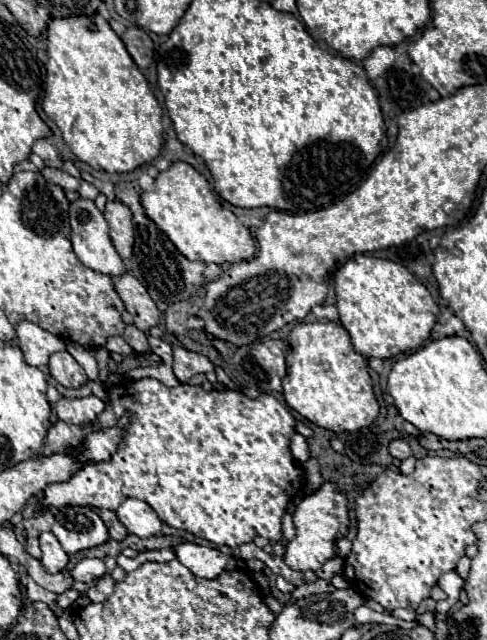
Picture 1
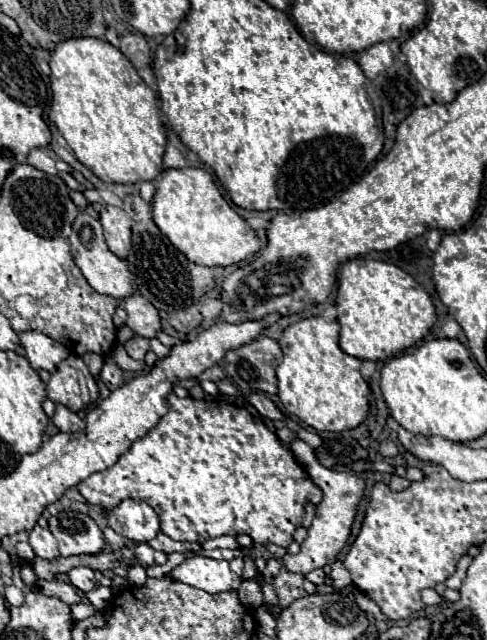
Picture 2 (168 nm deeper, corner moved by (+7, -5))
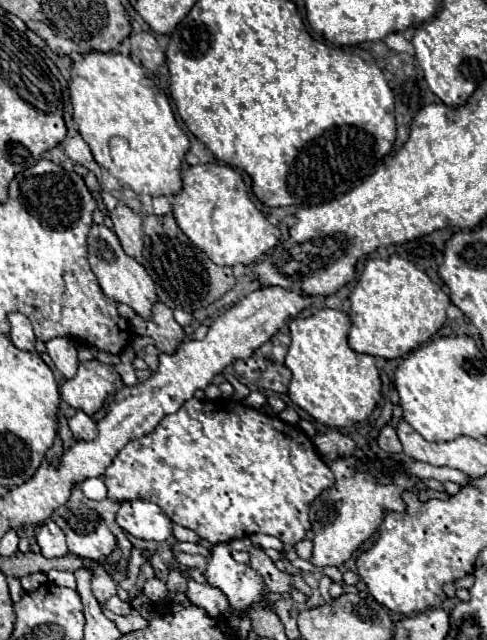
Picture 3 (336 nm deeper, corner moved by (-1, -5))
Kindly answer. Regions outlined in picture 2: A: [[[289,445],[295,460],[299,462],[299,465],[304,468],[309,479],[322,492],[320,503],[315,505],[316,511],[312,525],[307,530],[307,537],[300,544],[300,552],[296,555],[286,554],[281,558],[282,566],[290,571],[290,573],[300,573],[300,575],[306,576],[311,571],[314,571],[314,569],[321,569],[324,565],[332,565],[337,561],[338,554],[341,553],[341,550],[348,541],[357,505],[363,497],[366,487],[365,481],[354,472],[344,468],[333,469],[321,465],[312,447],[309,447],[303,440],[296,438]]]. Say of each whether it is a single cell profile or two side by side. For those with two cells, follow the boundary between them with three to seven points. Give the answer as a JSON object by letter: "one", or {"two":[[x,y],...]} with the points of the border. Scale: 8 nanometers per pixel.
{"A":"one"}

